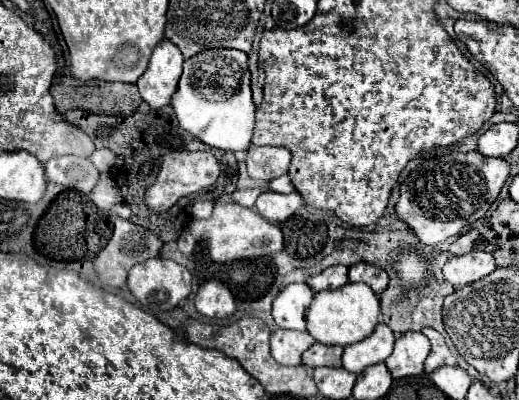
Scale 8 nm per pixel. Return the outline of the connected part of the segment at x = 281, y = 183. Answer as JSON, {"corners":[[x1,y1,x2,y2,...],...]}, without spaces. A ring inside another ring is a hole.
{"corners":[[281,175,281,177,273,179,273,181,269,181,265,185,265,189,267,191,277,191,277,193,291,193,291,191,295,191,295,187,291,185,291,181,289,181,287,175]]}

